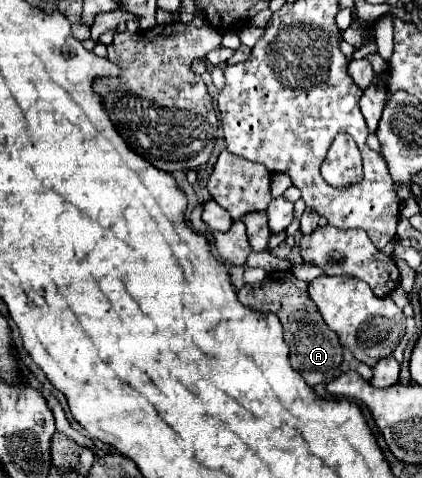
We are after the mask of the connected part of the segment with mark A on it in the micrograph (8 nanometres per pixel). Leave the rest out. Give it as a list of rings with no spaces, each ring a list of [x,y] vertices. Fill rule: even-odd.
[[[273,271],[267,273],[259,285],[245,285],[237,297],[241,303],[253,303],[253,309],[261,313],[275,313],[279,317],[283,325],[283,337],[291,349],[291,365],[311,387],[317,383],[329,383],[339,375],[339,365],[343,359],[339,339],[333,331],[329,331],[329,327],[325,327],[321,315],[317,315],[317,307],[309,303],[305,281],[299,281],[291,271]]]

